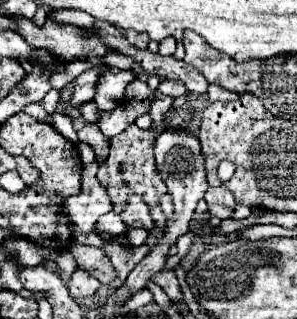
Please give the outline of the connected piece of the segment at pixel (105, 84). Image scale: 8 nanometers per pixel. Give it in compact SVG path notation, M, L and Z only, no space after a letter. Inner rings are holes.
M112 67L98 81L96 97L94 97L96 105L102 111L110 111L110 109L118 107L124 101L124 87L134 79L136 79L136 75L132 71L120 71L120 69Z

